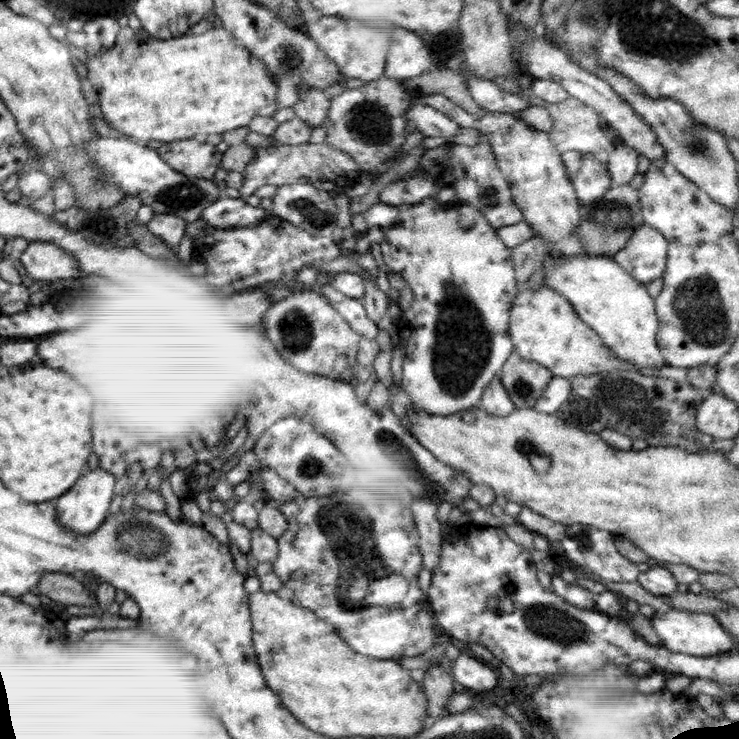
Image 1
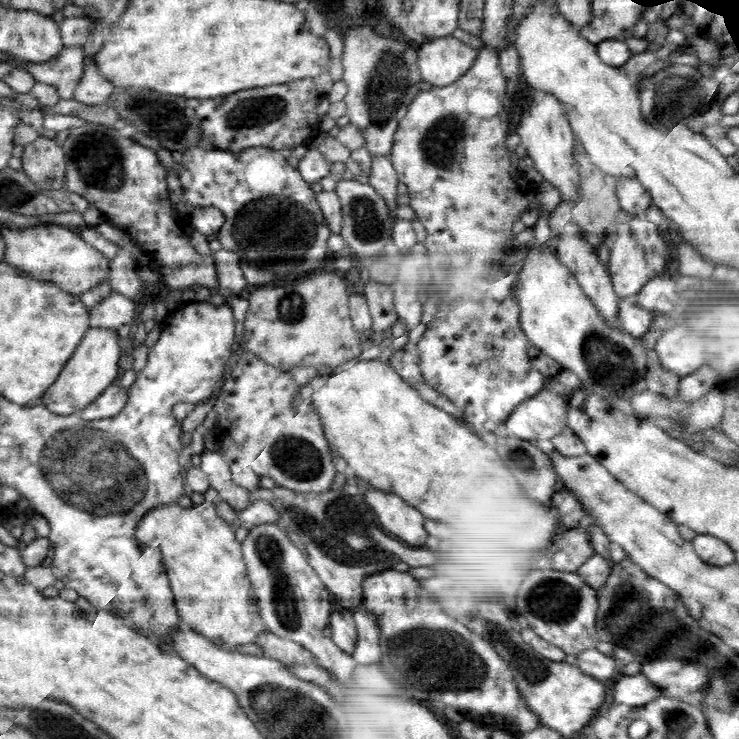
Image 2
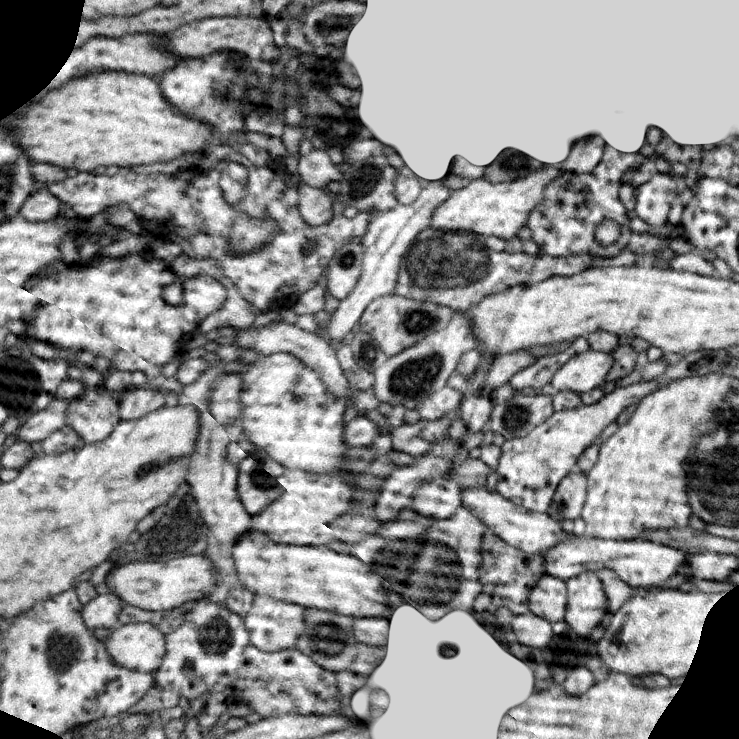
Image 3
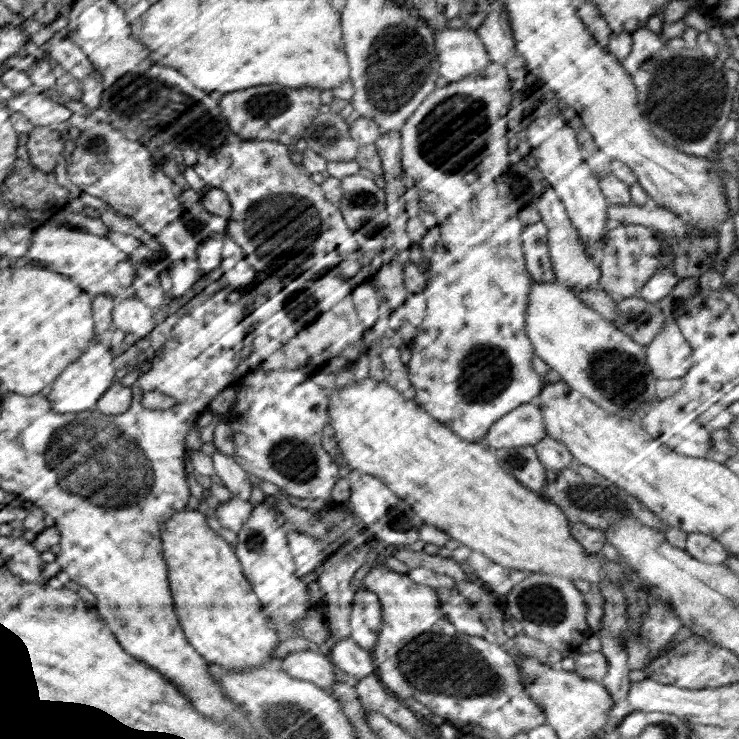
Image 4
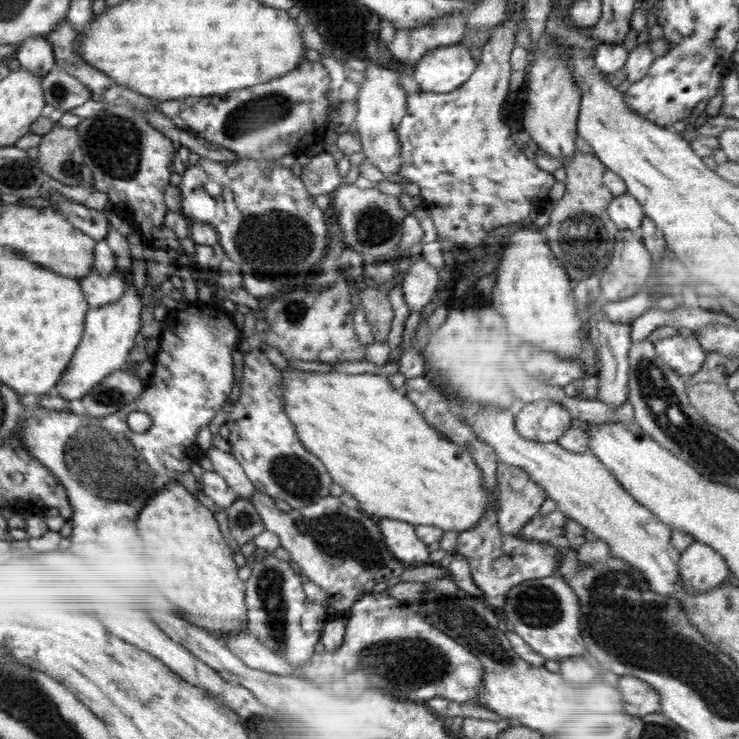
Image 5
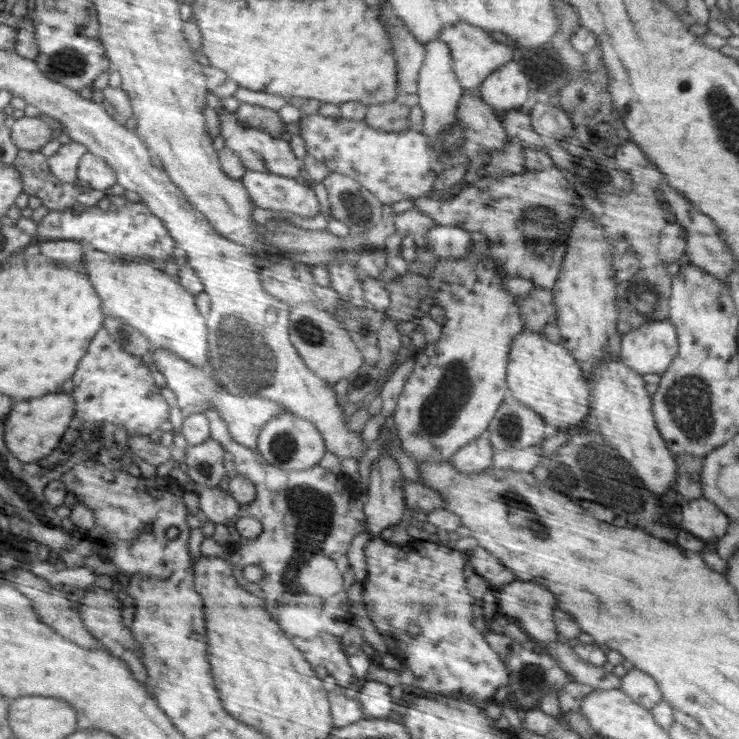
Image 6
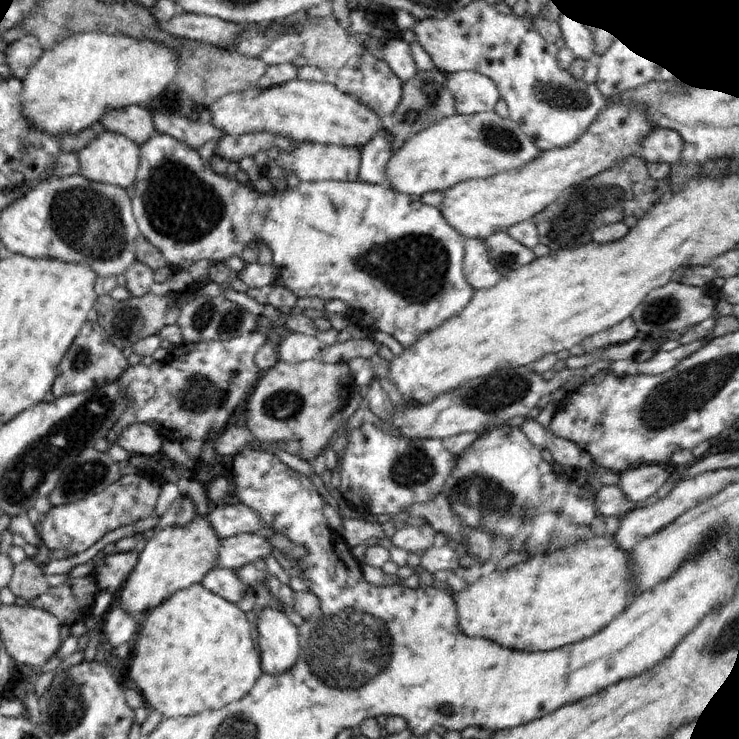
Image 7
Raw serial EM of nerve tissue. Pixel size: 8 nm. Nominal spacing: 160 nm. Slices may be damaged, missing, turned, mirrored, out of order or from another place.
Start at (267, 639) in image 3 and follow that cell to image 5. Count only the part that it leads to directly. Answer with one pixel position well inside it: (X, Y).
(684, 353)

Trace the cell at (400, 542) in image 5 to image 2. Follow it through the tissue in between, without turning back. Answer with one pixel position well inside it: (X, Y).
(408, 523)

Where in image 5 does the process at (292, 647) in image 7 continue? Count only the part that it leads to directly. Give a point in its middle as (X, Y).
(110, 332)

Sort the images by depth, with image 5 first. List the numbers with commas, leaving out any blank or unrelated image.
5, 2, 4, 7, 1, 6, 3

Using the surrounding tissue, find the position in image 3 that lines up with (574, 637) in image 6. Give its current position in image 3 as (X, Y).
(37, 450)

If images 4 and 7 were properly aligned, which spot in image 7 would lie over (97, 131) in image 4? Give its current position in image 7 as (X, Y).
(39, 526)

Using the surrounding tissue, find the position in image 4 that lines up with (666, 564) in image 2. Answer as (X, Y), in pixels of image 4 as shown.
(659, 570)

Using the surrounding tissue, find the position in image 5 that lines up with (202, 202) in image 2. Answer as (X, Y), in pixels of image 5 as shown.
(205, 204)

